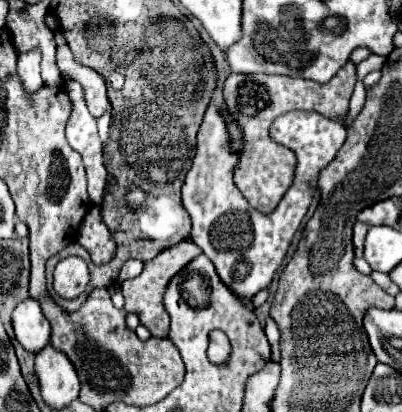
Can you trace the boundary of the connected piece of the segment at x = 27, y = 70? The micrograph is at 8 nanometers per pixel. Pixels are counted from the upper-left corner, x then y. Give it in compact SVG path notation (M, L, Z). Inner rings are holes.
M32 48L18 56L18 74L28 92L36 92L44 84L40 78L40 60L42 60L42 52L38 48Z

